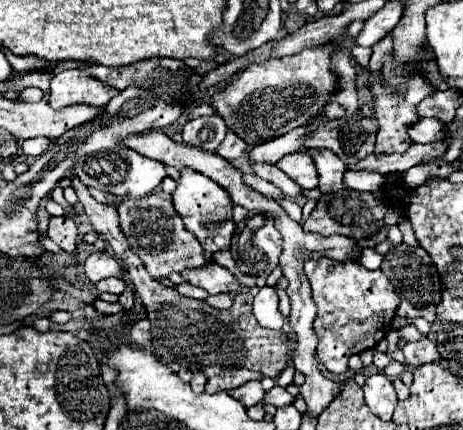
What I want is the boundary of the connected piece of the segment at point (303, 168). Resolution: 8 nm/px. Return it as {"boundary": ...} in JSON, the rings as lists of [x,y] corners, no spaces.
{"boundary":[[[305,151],[289,153],[283,159],[279,159],[279,163],[275,165],[291,179],[295,179],[295,183],[299,183],[303,189],[313,189],[319,185],[319,173],[317,173],[315,161]]]}

